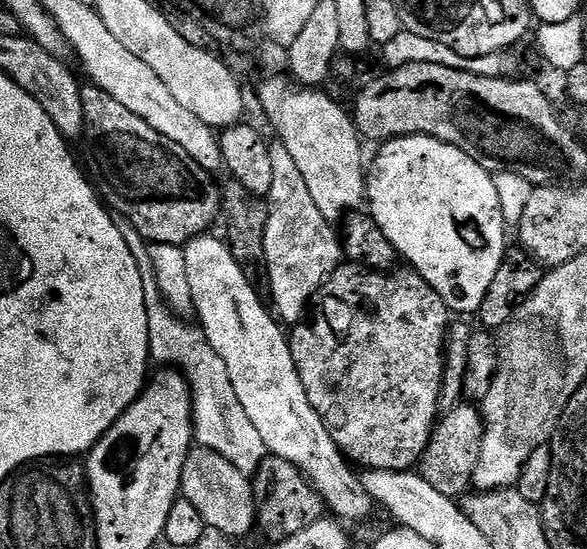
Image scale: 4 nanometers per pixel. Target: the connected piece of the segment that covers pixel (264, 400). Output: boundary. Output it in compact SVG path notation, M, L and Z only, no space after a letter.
M209 236L193 237L183 246L187 259L187 283L191 285L193 313L198 317L196 320L205 335L205 340L211 343L215 355L219 355L219 359L223 359L223 363L226 364L227 375L231 377L231 387L235 387L235 395L243 411L247 411L247 419L251 421L255 431L259 431L259 439L263 441L266 450L272 456L285 459L309 480L313 490L320 495L324 508L328 512L330 509L333 512L330 514L334 518L345 523L367 520L375 512L371 495L367 495L354 466L345 460L341 449L331 439L327 427L323 427L315 407L311 407L307 391L303 391L295 359L289 350L286 330L282 328L278 318L270 312L267 305L265 310L264 303L257 298L257 293L253 290L254 282L242 271L239 263L235 263L235 255L231 255L228 244L220 236L217 236L218 238Z

